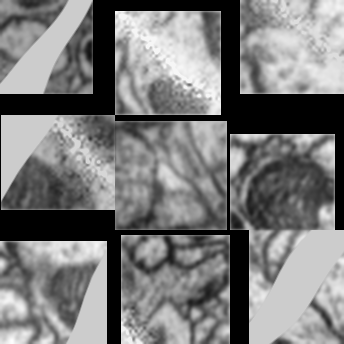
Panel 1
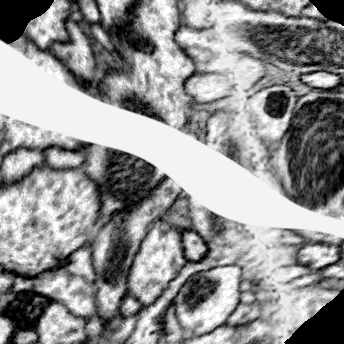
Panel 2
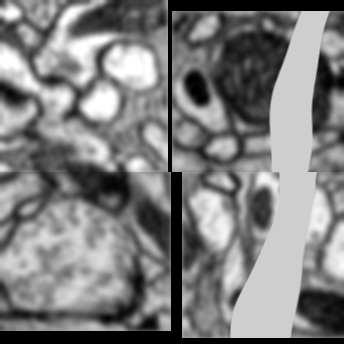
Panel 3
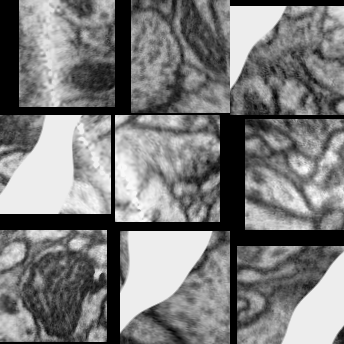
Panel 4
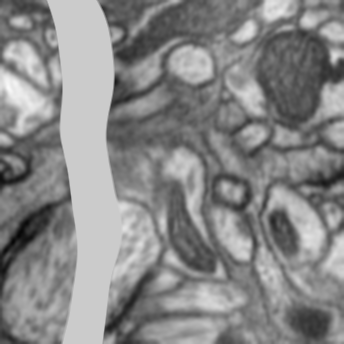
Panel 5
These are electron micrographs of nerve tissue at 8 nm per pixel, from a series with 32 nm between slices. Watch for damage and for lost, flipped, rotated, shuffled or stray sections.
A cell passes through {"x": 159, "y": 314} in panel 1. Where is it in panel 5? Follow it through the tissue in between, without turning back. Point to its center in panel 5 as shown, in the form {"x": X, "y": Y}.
{"x": 293, "y": 224}

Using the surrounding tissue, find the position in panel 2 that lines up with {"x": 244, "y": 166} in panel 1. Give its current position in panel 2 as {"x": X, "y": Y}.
{"x": 331, "y": 89}

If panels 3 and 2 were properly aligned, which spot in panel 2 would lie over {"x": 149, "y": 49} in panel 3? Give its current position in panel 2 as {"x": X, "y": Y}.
{"x": 258, "y": 70}

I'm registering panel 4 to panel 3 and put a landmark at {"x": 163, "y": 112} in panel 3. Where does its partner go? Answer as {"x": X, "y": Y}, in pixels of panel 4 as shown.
{"x": 320, "y": 33}

